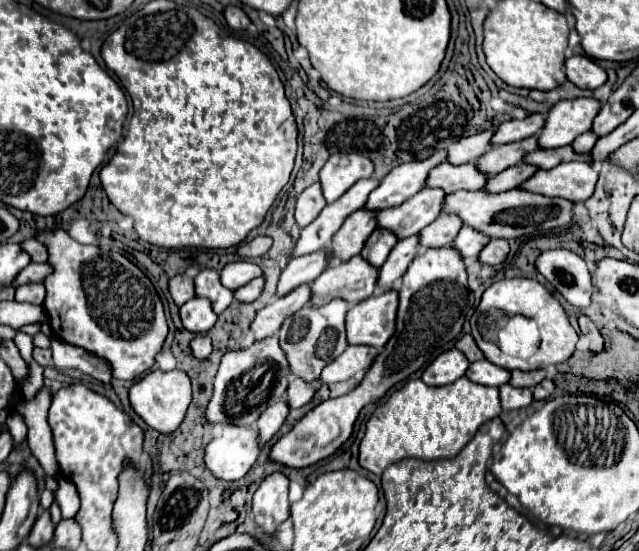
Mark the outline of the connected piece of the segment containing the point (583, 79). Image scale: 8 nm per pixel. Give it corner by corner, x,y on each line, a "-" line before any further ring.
571,56
565,62
567,80
571,80
579,88
595,90
607,82
607,72
595,64
589,56

